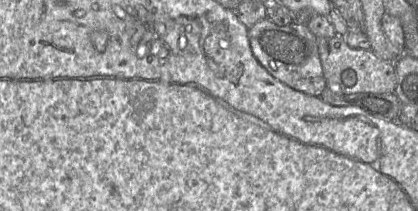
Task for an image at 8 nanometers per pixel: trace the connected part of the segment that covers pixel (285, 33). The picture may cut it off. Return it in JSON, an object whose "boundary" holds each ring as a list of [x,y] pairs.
{"boundary":[[[268,17],[248,29],[251,51],[258,62],[276,79],[305,94],[319,97],[326,88],[317,37],[307,24],[291,22],[280,26]]]}

